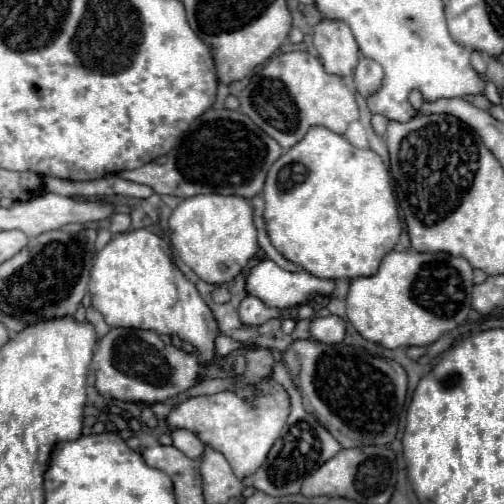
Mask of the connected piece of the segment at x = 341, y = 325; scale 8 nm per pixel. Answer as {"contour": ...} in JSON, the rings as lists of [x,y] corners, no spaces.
{"contour":[[[337,315],[317,317],[317,319],[311,319],[309,331],[311,331],[311,337],[321,343],[327,343],[327,345],[341,343],[345,337],[345,321]]]}

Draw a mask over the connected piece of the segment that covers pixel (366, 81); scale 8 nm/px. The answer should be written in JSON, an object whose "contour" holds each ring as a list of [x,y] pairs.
{"contour":[[[361,57],[355,71],[353,71],[353,81],[355,81],[357,91],[363,97],[369,97],[379,89],[381,79],[383,79],[381,65],[377,65],[377,61],[373,61],[369,57]]]}

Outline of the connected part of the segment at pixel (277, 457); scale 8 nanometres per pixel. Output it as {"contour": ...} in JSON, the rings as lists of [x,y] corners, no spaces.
{"contour":[[[283,361],[275,363],[271,377],[287,389],[287,393],[291,397],[291,413],[289,413],[289,419],[287,419],[283,431],[281,431],[281,437],[275,441],[275,445],[269,451],[265,463],[253,475],[253,487],[257,487],[257,491],[263,491],[265,495],[271,495],[271,497],[297,495],[299,489],[301,489],[301,483],[305,481],[305,477],[315,473],[325,461],[329,461],[335,453],[339,453],[341,445],[313,415],[309,415],[303,409],[301,395],[295,389],[293,377],[289,375],[289,369]]]}

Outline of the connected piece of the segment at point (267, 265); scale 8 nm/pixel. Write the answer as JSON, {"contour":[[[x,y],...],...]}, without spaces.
{"contour":[[[263,259],[259,265],[255,265],[249,273],[249,279],[247,279],[247,293],[249,295],[255,295],[265,305],[279,307],[279,309],[287,309],[287,307],[293,307],[293,305],[299,305],[299,303],[307,303],[309,299],[313,299],[315,293],[317,295],[331,295],[333,289],[335,289],[335,281],[331,281],[331,279],[321,279],[321,277],[315,277],[307,271],[291,273],[291,271],[281,269],[271,259]]]}

